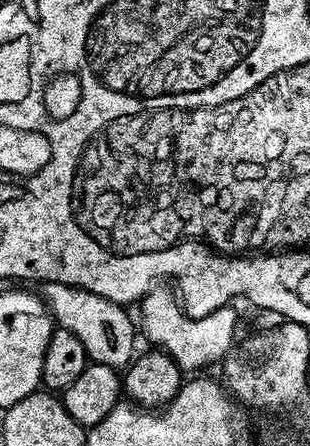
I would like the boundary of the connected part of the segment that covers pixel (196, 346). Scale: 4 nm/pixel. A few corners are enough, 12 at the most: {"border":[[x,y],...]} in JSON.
{"border":[[172,289],[150,290],[139,326],[182,372],[220,363],[235,345],[227,305],[189,318]]}

